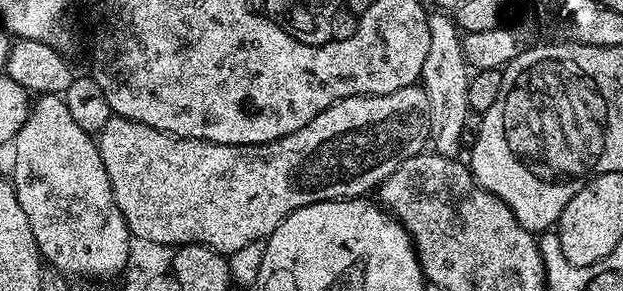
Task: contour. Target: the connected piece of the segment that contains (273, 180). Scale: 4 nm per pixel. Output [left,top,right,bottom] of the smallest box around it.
[96,84,430,256]

